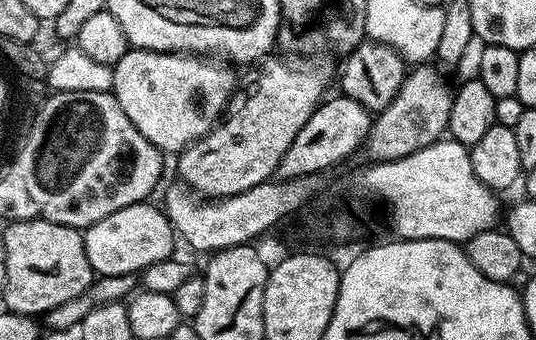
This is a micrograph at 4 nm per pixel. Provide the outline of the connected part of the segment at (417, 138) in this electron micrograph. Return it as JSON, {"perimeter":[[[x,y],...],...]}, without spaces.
{"perimeter":[[[429,62],[414,67],[406,75],[403,86],[399,94],[395,94],[391,106],[376,113],[363,145],[366,161],[382,164],[407,158],[407,154],[415,154],[415,150],[423,150],[423,146],[431,146],[446,135],[454,89],[451,84],[449,88],[448,82],[436,70],[438,71]]]}

